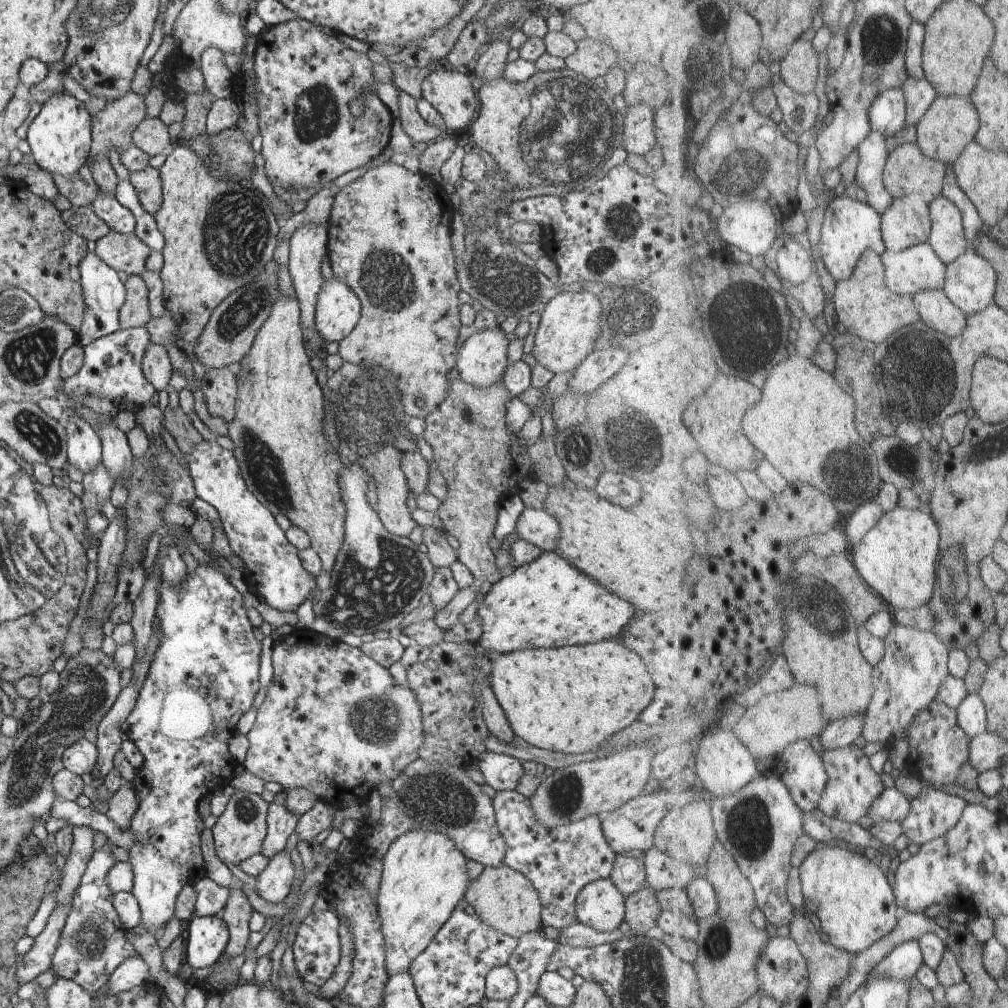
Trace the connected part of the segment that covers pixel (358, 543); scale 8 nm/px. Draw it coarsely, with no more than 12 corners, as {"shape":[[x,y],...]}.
{"shape":[[344,462],[345,535],[310,630],[396,631],[437,570]]}

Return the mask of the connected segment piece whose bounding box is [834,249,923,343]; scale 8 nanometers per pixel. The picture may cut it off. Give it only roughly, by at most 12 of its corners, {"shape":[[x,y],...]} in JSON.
{"shape":[[865,252],[834,302],[848,331],[877,343],[923,319]]}

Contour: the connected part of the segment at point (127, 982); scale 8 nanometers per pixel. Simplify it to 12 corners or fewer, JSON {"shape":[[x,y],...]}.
{"shape":[[131,956],[114,969],[100,995],[118,994],[148,981],[146,961]]}

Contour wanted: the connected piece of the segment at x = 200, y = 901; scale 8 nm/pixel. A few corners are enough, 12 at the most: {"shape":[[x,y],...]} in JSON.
{"shape":[[205,874],[193,883],[194,916],[214,916],[225,907],[229,887]]}

